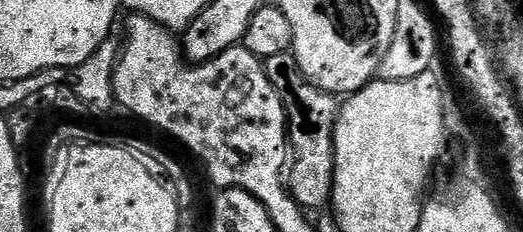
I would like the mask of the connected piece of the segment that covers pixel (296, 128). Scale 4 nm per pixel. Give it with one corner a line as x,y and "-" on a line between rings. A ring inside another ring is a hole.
291,52
266,57
265,67
269,82
273,82
287,111
291,195
304,210
326,209
335,190
335,123
339,117
340,101
332,93
321,91
304,78

